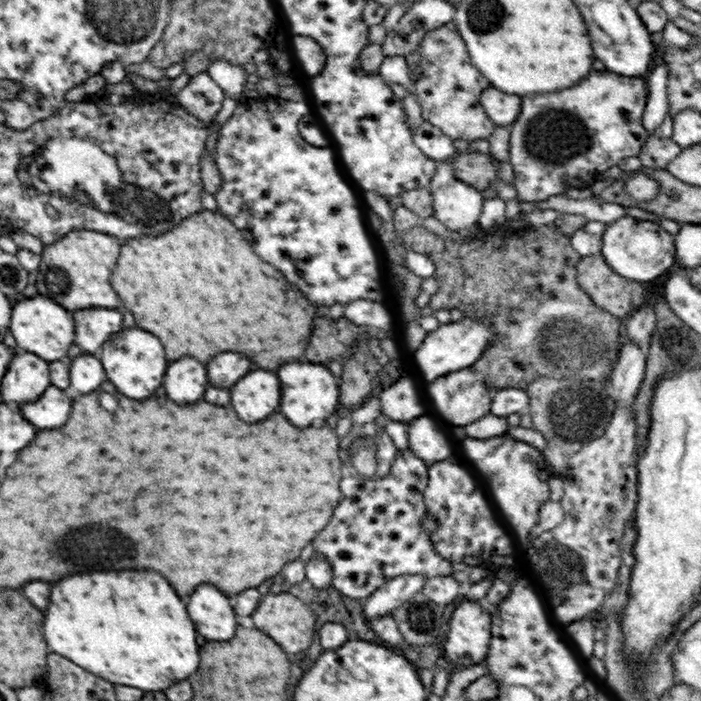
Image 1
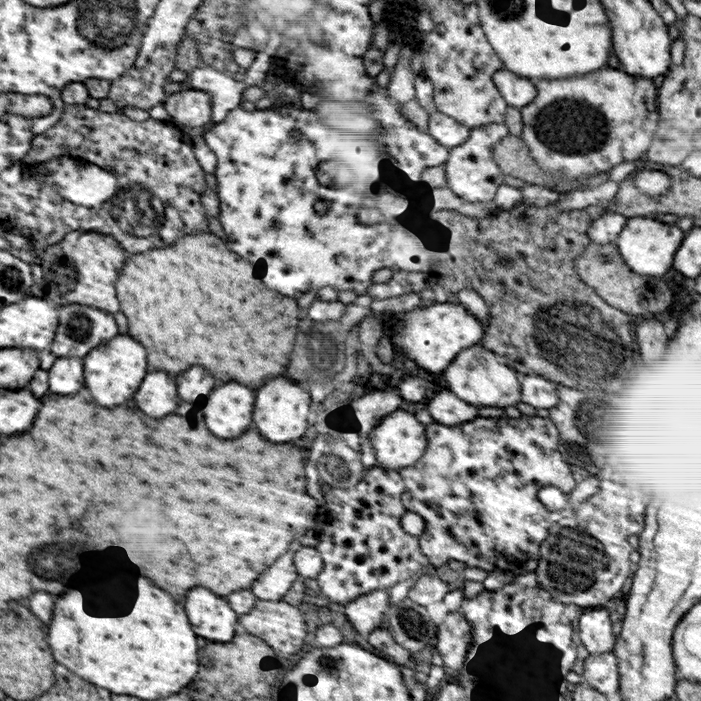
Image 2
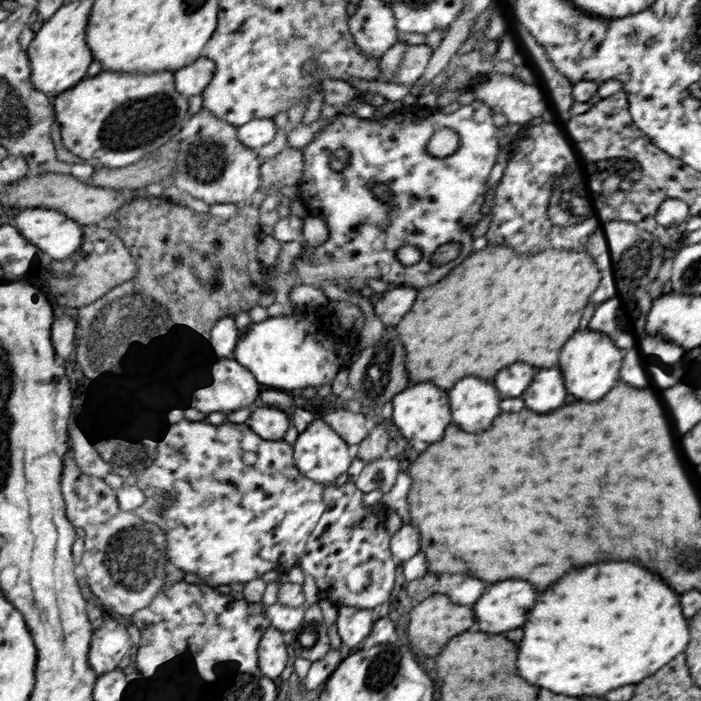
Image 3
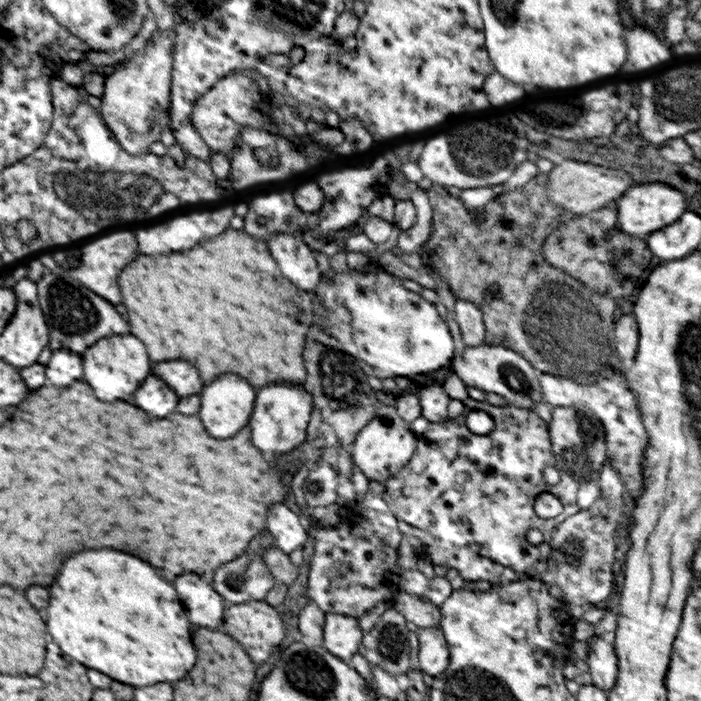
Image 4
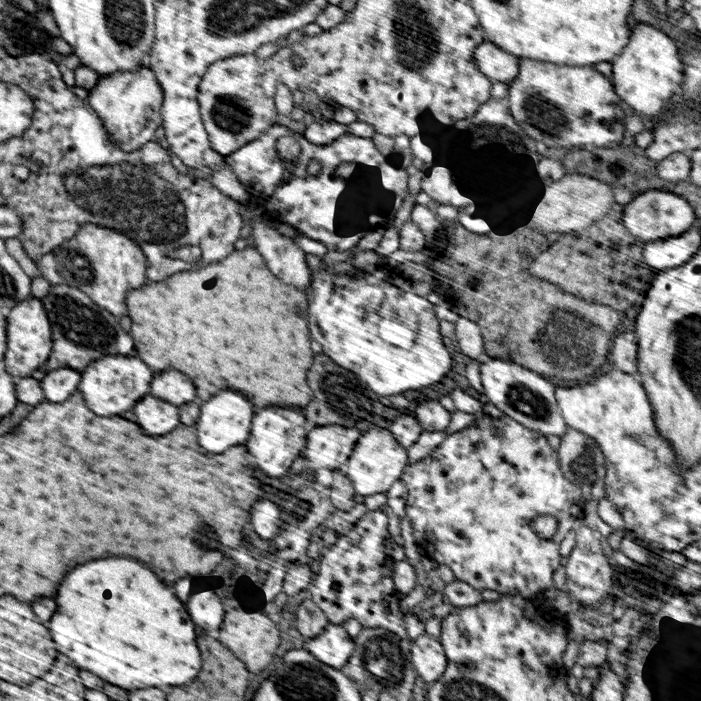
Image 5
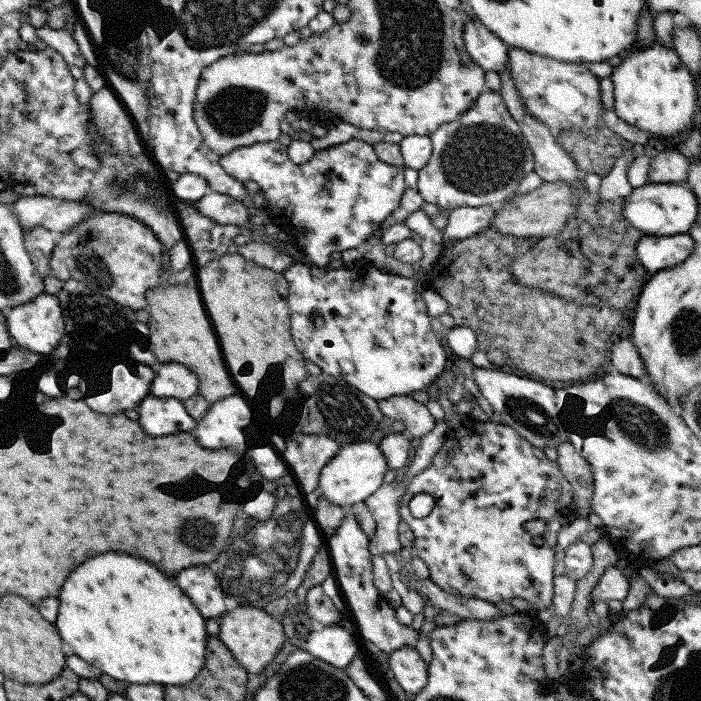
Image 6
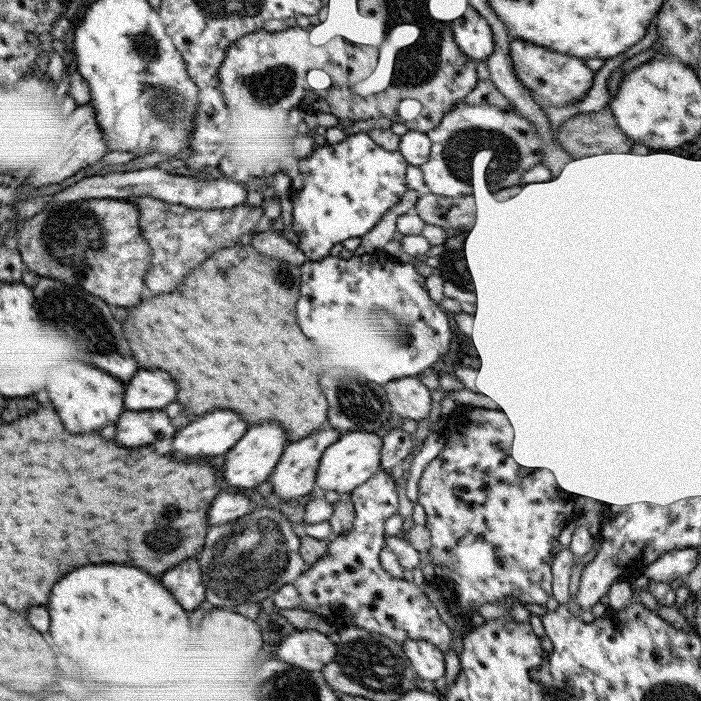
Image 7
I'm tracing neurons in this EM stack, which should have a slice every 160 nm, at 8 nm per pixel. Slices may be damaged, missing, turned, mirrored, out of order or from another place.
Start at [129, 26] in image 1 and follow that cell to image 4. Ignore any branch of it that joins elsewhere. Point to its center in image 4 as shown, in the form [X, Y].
[14, 119]

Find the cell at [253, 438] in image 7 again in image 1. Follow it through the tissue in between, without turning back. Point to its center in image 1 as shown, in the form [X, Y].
[310, 396]

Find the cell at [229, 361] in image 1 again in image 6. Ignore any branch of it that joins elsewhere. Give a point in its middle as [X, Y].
[172, 380]

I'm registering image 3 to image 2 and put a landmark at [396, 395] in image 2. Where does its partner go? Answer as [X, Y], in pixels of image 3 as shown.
[312, 408]

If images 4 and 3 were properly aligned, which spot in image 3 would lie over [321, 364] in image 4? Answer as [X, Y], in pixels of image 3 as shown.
[385, 378]

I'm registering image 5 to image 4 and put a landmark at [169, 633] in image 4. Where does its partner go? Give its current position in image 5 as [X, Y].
[171, 640]

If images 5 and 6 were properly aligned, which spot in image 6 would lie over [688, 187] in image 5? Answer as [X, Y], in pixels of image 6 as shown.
[686, 188]

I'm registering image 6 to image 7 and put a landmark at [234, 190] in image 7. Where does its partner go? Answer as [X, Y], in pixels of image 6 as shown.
[220, 203]

